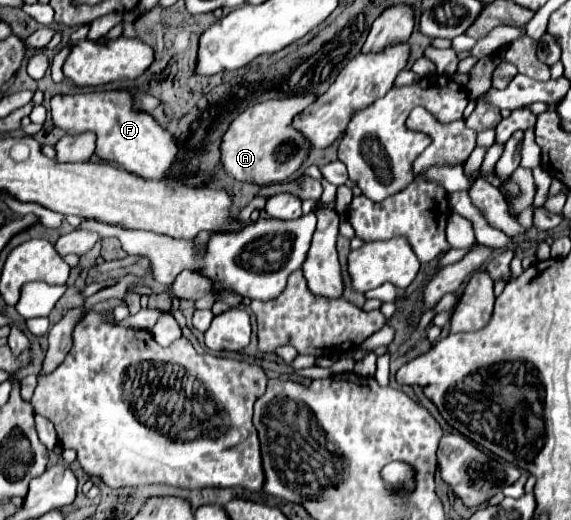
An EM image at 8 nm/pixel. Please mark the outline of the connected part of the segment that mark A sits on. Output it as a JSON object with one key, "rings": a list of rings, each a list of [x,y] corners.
{"rings":[[[311,94],[269,100],[255,104],[239,114],[223,134],[221,142],[221,164],[225,172],[237,182],[255,182],[259,186],[285,182],[293,172],[299,170],[309,154],[309,146],[303,140],[303,134],[291,128],[291,120],[313,100],[315,96]]]}

